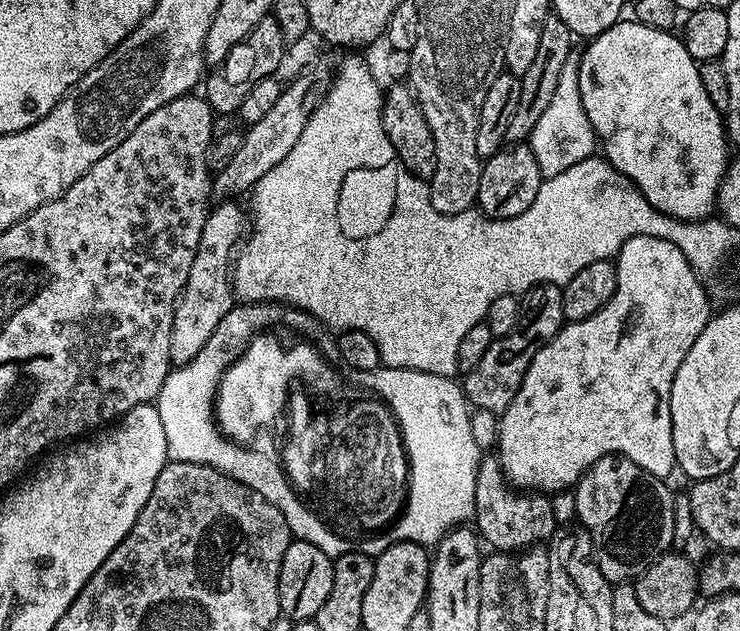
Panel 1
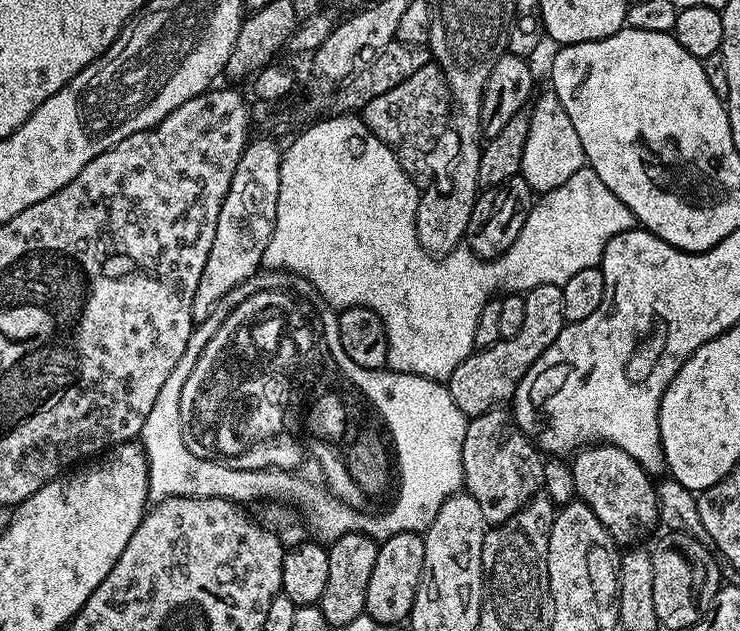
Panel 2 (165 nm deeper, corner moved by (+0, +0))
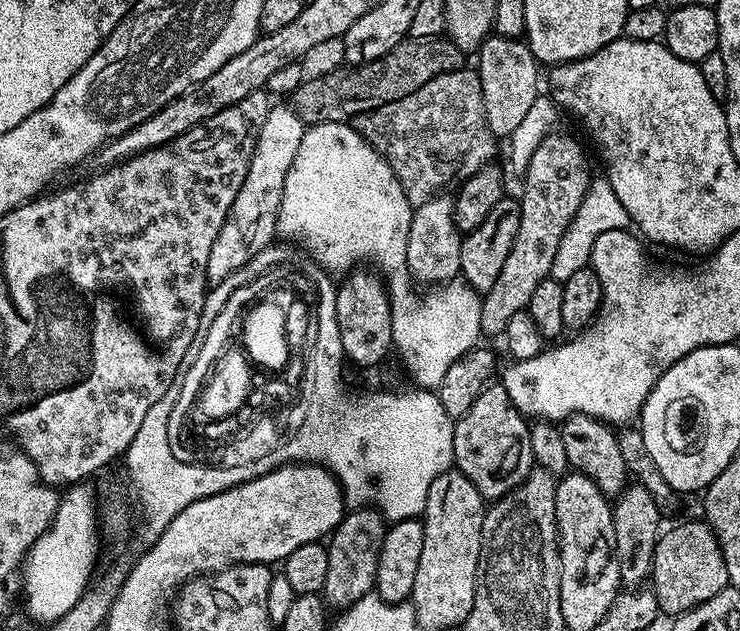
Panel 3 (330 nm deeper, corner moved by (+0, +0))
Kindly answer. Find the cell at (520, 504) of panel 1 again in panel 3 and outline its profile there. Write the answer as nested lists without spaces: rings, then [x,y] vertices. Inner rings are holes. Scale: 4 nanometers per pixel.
[[[492,382],[479,394],[464,416],[452,429],[452,458],[455,467],[478,490],[485,501],[495,502],[525,480],[534,467],[532,447],[528,441],[529,423],[512,405],[503,383]]]

